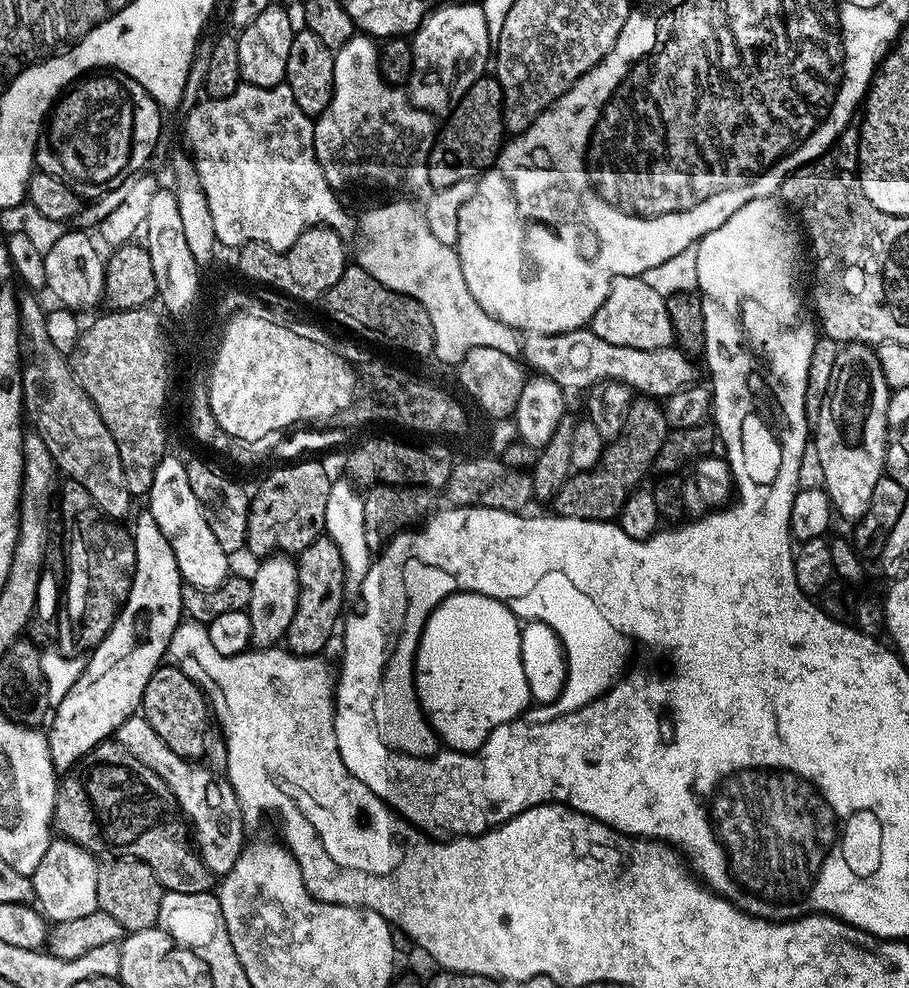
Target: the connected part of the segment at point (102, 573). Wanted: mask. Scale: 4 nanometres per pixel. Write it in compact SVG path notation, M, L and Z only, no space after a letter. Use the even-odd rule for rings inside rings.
M65 479L58 488L58 507L63 512L63 521L68 536L68 576L66 572L66 587L62 592L62 616L68 619L68 637L64 644L68 648L77 648L87 653L103 640L110 626L116 620L116 613L126 602L132 585L132 575L136 569L136 551L132 541L131 531L121 526L117 521L109 520L97 508L96 503L86 494L86 486Z

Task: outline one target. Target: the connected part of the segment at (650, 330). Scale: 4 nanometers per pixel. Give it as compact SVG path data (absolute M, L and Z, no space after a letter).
M620 276L612 281L602 306L598 306L592 315L590 331L605 342L614 342L614 346L630 346L638 350L667 348L674 340L672 319L666 310L665 297L650 290L650 286L646 286L646 282L638 276Z

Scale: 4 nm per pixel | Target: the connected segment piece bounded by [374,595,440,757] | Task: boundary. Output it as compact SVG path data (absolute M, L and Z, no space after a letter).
M427 595L420 600L412 600L410 618L408 622L402 620L402 636L398 636L398 642L396 642L396 648L400 648L400 652L390 666L384 690L374 710L375 725L378 726L378 732L388 748L414 757L435 756L440 748L439 737L422 711L416 687L413 684L414 653L419 646L420 635L423 633L424 624L433 607L433 601Z

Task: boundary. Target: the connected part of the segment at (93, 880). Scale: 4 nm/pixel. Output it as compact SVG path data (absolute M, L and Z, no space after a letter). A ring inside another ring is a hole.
M67 838L53 839L48 845L46 854L42 854L42 862L38 862L38 870L31 874L34 886L34 900L39 911L52 922L74 922L74 918L86 918L86 914L94 914L98 910L98 860L88 853L83 844Z

